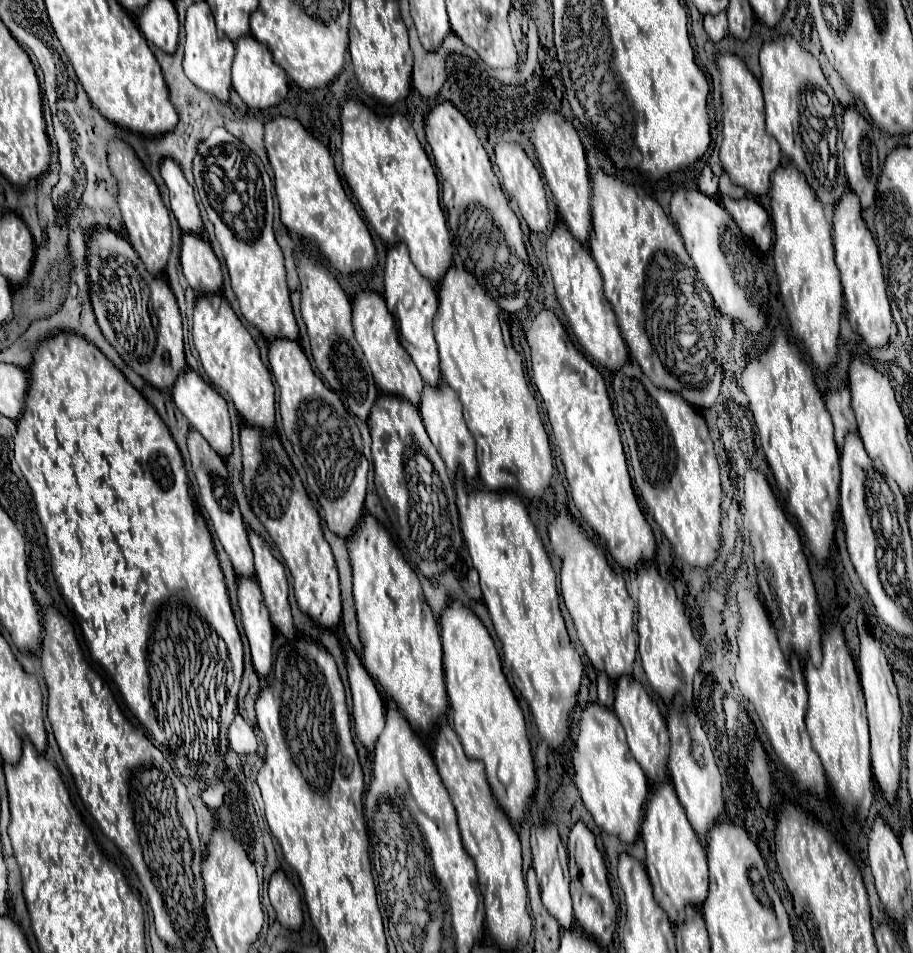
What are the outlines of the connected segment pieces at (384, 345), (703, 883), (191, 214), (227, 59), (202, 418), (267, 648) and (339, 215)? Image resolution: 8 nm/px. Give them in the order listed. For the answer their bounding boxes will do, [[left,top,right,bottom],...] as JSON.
[[353,289,425,405],[641,781,709,923],[161,159,203,233],[183,1,235,101],[171,367,231,457],[237,577,275,679],[265,117,377,273]]

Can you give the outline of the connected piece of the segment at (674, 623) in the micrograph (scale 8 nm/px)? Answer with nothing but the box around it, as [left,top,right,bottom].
[637,565,701,701]

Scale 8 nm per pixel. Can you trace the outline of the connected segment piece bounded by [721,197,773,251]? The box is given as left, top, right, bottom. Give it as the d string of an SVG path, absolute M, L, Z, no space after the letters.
M721 197L721 205L725 211L735 219L739 229L743 231L745 237L749 237L761 251L769 251L773 243L773 229L771 229L771 219L767 211L753 199L731 199L731 197Z

